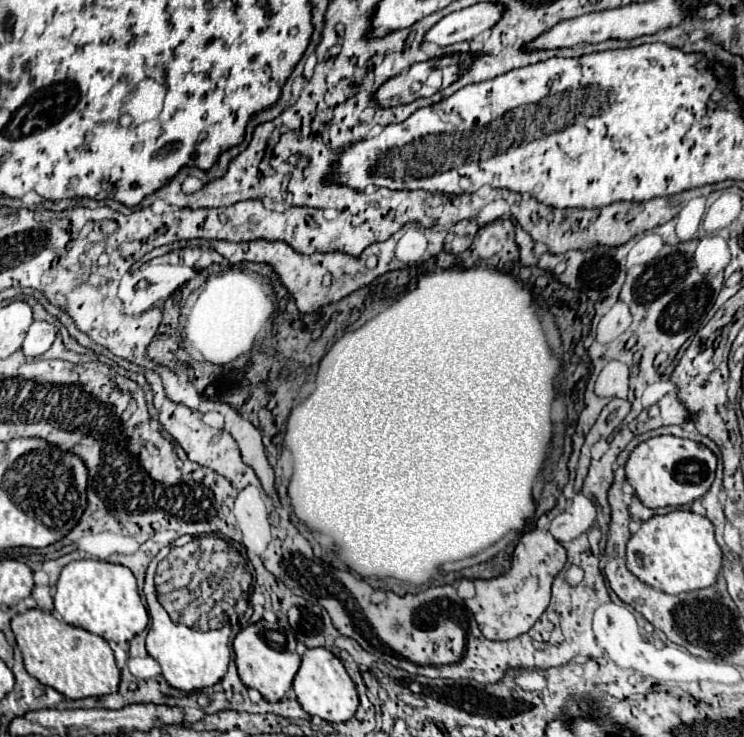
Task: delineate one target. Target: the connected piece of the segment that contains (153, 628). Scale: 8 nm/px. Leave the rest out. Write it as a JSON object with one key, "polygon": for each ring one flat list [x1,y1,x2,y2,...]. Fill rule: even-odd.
{"polygon":[[170,546,162,548,158,556,150,562,148,572,146,572,146,584,144,584,144,598,148,604,148,614,150,614,150,630,146,636,146,650,148,654,162,666,162,676,166,682,178,690,202,690,208,686,214,686,216,682,222,680,222,676,228,670,230,662,230,626,218,628,218,630,192,630,184,624,174,624,166,610,160,606,156,588,154,588,154,572,160,560,166,558,170,552]]}

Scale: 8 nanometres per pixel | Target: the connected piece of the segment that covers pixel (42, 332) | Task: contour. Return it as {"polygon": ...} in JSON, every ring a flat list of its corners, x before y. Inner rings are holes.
{"polygon":[[34,322,26,334,22,350,26,356,42,356,56,338,56,326,50,322]]}

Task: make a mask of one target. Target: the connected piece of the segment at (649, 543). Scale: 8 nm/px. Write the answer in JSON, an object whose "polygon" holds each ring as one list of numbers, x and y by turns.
{"polygon":[[674,510,670,514,652,516,632,534,626,548,628,570,644,584,666,594,680,594,708,588,716,582,722,564,722,550,714,540,714,526,706,516,690,510]]}

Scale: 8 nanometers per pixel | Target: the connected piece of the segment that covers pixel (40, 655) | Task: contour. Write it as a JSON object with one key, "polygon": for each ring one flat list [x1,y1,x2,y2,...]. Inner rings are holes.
{"polygon":[[30,608,16,614,12,618,12,632,24,656,26,670,66,698,78,700,88,696,104,696,118,690,120,670,116,668,112,648,100,636,60,622,52,616,52,612,40,608]]}

